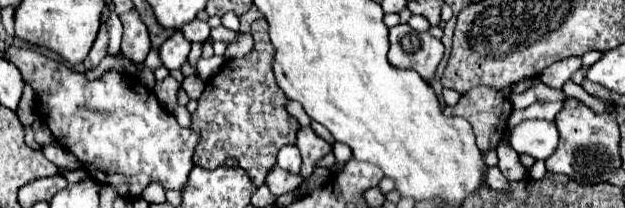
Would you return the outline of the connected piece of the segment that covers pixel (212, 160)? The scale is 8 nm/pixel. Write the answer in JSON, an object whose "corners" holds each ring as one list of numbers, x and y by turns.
{"corners":[[257,19,251,25,251,33,255,47,243,59,225,63,225,67,207,81,199,97,199,107,191,115,191,129,201,133,201,143,197,145,193,161,205,169,215,169,223,165,227,157,233,157,253,183,261,187,265,175,277,161,277,151,285,145,295,145,295,135,301,125,285,111,285,95,275,83,271,67,275,47,269,39,267,21]]}

